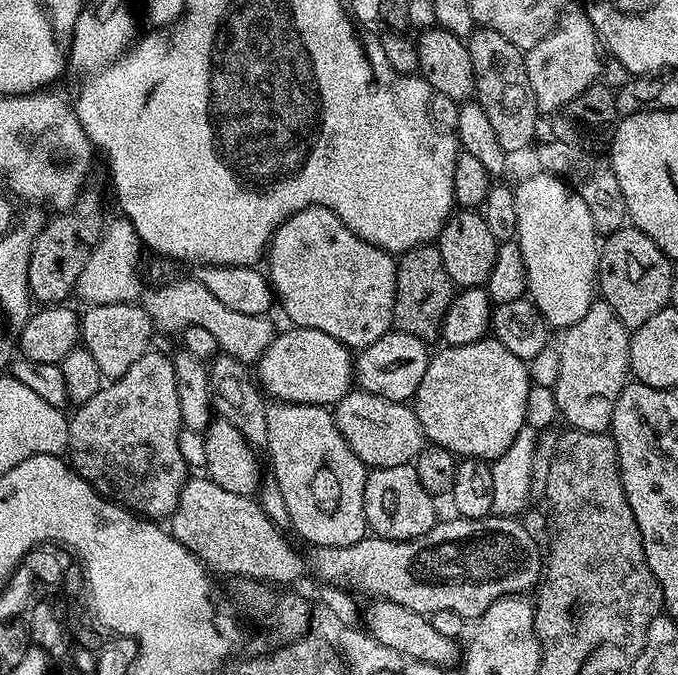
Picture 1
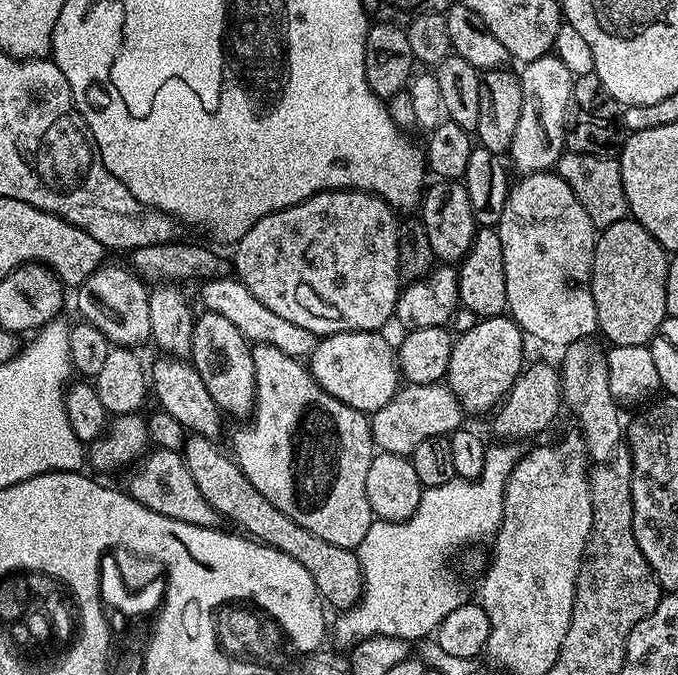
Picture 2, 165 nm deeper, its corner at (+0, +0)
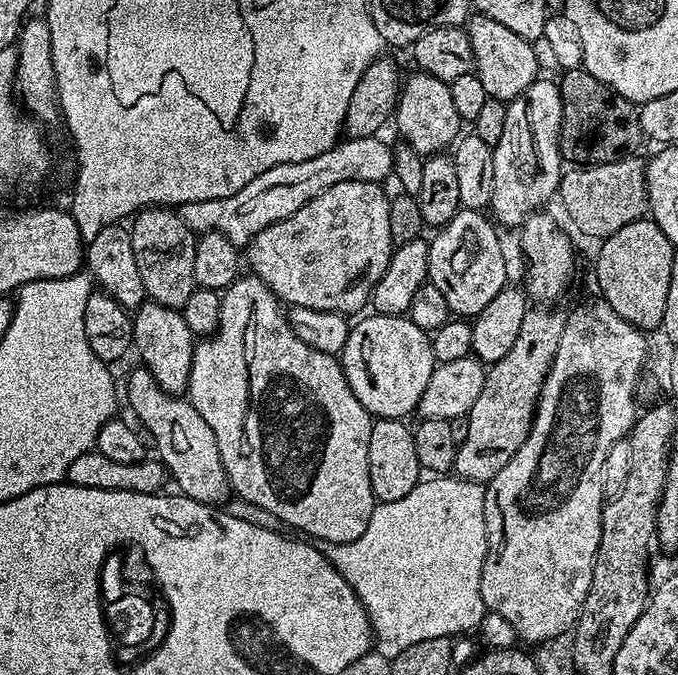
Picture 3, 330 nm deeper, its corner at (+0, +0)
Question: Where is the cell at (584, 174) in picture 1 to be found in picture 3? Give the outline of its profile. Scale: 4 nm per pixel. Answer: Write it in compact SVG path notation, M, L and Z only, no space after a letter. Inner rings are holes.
M621 155L605 164L572 166L561 175L558 201L582 235L609 236L648 212L648 183L644 177L646 164L643 159L640 161L632 155Z

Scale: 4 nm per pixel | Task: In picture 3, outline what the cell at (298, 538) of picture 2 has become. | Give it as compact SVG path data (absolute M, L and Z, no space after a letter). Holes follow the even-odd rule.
M138 366L128 378L126 386L126 398L140 420L142 427L151 437L155 444L154 452L161 464L164 465L167 475L177 484L179 495L188 496L194 502L220 506L229 499L230 485L228 475L222 466L222 454L218 454L218 441L214 439L214 430L210 430L210 425L198 410L194 410L191 400L180 394L173 394L162 390L154 381L152 374L143 366Z

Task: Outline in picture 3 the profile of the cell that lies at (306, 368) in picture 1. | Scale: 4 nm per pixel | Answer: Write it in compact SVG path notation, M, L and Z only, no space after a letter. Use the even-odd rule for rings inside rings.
M368 314L365 320L351 325L346 338L344 351L338 357L344 368L346 382L350 382L350 390L354 390L354 398L362 402L362 406L373 418L382 420L398 420L408 418L420 407L420 399L430 382L430 374L436 369L437 359L432 352L432 341L429 333L420 329L407 315L381 316Z

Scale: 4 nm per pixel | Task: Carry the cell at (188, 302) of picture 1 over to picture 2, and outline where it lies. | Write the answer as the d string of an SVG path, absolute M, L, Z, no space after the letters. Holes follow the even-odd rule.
M231 275L217 276L215 280L203 281L199 288L203 307L209 312L222 314L229 322L234 322L234 326L238 326L240 333L253 345L269 344L282 350L282 354L290 354L297 358L311 357L318 337L302 326L294 326L294 322L286 322L286 318L278 318L278 314L274 314L270 306L262 306L262 302L258 302L254 294L250 294L250 290L241 280Z

